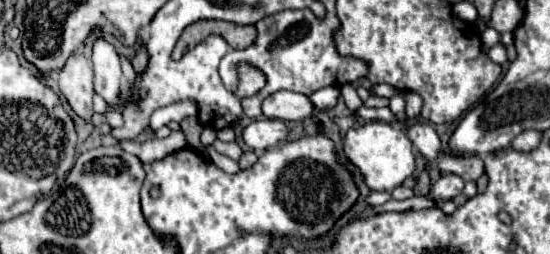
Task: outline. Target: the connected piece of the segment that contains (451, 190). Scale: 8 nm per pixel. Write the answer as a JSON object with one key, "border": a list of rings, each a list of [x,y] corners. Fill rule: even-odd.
{"border":[[[445,174],[431,186],[427,198],[433,202],[445,202],[453,200],[461,190],[463,190],[463,180],[455,174]]]}

